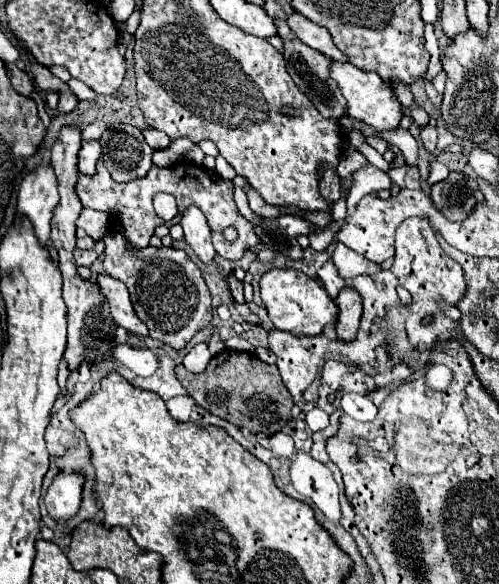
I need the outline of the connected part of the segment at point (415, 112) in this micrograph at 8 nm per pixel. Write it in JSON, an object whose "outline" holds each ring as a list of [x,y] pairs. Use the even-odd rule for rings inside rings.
{"outline":[[[413,106],[408,109],[408,115],[414,119],[418,126],[427,126],[429,121],[429,114],[420,106]]]}

